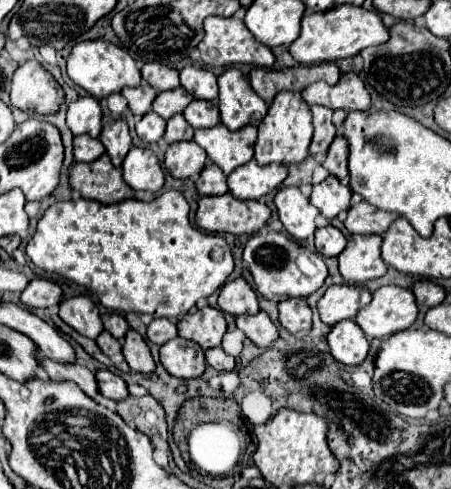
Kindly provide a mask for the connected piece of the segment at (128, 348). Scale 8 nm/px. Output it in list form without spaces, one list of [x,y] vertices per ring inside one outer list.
[[[136,330],[126,332],[124,342],[122,342],[122,354],[124,354],[130,370],[134,370],[134,372],[150,374],[156,368],[148,344],[144,342],[144,338]]]

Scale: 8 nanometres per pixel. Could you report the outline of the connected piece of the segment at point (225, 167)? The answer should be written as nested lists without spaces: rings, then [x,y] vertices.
[[[216,124],[212,128],[196,130],[194,140],[198,142],[198,146],[206,150],[208,158],[224,174],[230,174],[234,168],[252,160],[256,136],[258,136],[258,130],[254,126],[244,126],[232,132],[224,124]]]

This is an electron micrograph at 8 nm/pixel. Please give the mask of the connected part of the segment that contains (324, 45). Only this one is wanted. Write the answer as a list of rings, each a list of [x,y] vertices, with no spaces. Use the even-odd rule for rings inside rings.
[[[342,4],[326,12],[310,12],[302,18],[302,32],[298,40],[292,42],[290,54],[300,62],[300,64],[320,64],[320,62],[334,62],[340,58],[352,58],[358,52],[362,52],[368,46],[384,44],[388,42],[390,34],[388,28],[384,26],[382,18],[378,12],[364,10],[362,6],[352,6],[352,4]]]

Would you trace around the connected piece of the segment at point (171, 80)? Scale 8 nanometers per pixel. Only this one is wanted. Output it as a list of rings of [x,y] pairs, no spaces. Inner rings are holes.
[[[148,62],[142,66],[142,78],[152,86],[156,88],[158,92],[164,92],[164,90],[172,90],[176,86],[180,86],[180,80],[178,80],[178,72],[174,68],[168,68],[164,64],[158,64],[158,62]]]

